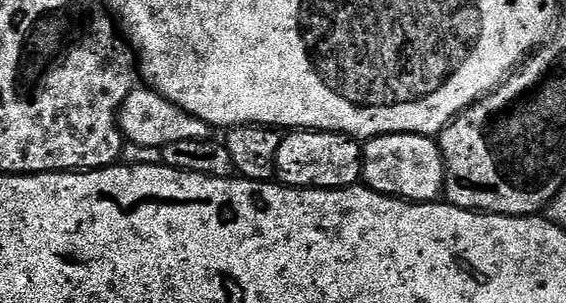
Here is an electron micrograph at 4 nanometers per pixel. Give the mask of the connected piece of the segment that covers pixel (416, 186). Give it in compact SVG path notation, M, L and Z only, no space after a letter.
M394 132L391 136L375 136L367 139L362 149L362 175L365 187L385 196L395 196L398 200L409 200L412 204L428 204L437 201L443 195L446 187L446 163L442 157L442 149L439 148L437 139L428 136L418 136L415 132Z

